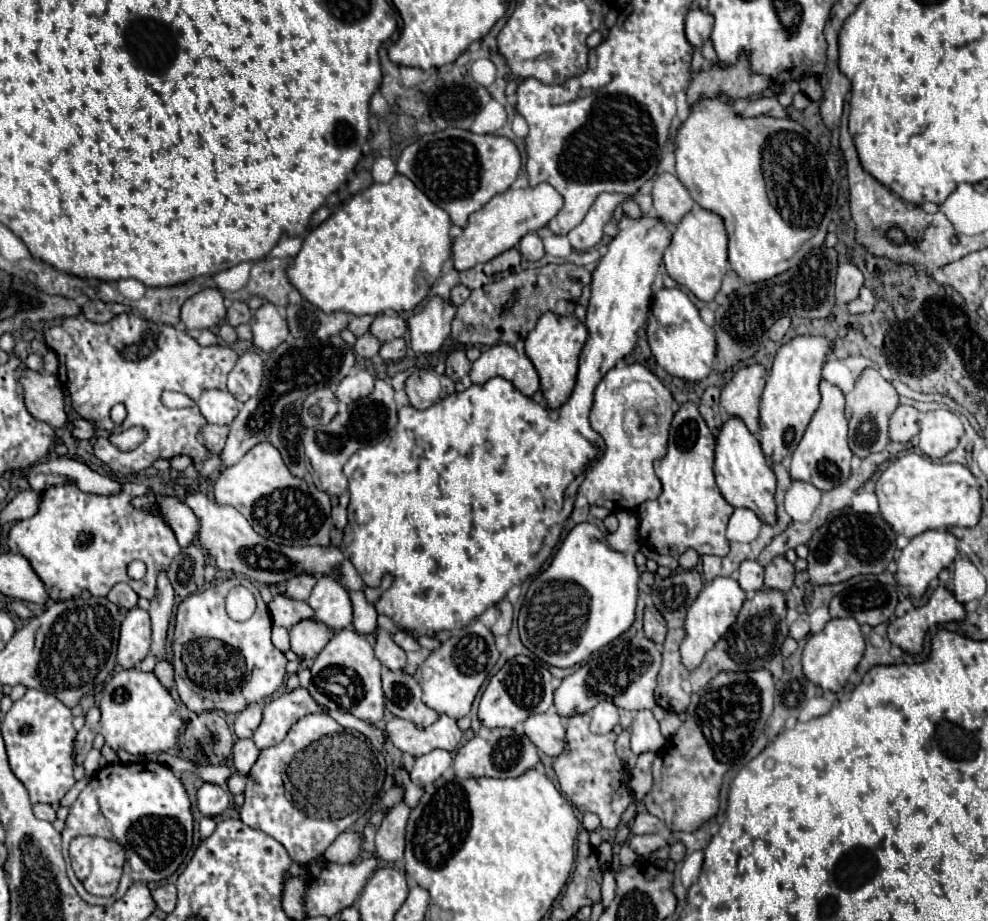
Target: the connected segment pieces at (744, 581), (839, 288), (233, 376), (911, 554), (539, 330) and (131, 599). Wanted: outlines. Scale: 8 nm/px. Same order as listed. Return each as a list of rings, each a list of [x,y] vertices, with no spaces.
[[[744,561],[740,565],[738,583],[744,591],[758,591],[764,587],[764,567],[758,561]]]
[[[842,263],[838,265],[838,277],[836,277],[836,303],[838,305],[846,305],[850,301],[854,301],[860,293],[864,285],[864,277],[860,273],[858,267],[850,265],[850,263]]]
[[[246,351],[238,357],[234,369],[228,375],[228,391],[238,401],[248,401],[258,393],[262,381],[262,359],[254,351]]]
[[[928,529],[928,531],[924,531],[924,533],[916,535],[916,537],[900,551],[900,557],[898,557],[898,561],[896,561],[896,565],[898,565],[896,581],[898,581],[904,589],[908,589],[908,593],[910,593],[912,597],[918,599],[918,597],[924,595],[928,583],[930,583],[934,577],[938,577],[938,573],[954,561],[956,553],[958,553],[958,549],[956,549],[956,537],[954,537],[952,533]]]
[[[544,313],[536,327],[526,337],[526,355],[536,367],[540,375],[540,391],[546,399],[548,409],[558,409],[564,405],[574,389],[576,373],[578,373],[578,357],[588,339],[588,331],[584,323],[576,317],[562,317],[556,313]]]
[[[116,583],[116,585],[112,587],[112,591],[108,593],[108,599],[110,599],[112,603],[116,603],[118,607],[122,607],[124,611],[132,609],[132,607],[138,603],[138,597],[136,597],[134,589],[132,589],[128,583]]]

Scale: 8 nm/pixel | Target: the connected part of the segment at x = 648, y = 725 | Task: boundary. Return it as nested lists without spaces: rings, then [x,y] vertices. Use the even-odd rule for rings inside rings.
[[[650,709],[638,711],[632,723],[632,753],[640,755],[646,751],[660,751],[666,743],[666,737],[660,733],[660,725]]]

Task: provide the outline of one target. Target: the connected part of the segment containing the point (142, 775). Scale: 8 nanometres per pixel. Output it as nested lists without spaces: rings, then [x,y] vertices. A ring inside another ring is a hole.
[[[142,761],[134,765],[126,763],[106,765],[80,791],[78,799],[70,809],[70,815],[66,817],[66,825],[62,831],[62,855],[68,865],[68,879],[86,903],[112,905],[114,901],[124,897],[130,885],[138,881],[144,883],[164,881],[172,873],[176,873],[192,849],[192,833],[194,831],[192,831],[192,811],[188,793],[182,781],[168,767],[156,761]],[[108,833],[116,837],[116,841],[124,847],[124,851],[128,849],[126,875],[122,875],[120,887],[112,897],[96,897],[90,895],[82,887],[82,883],[74,877],[74,871],[70,871],[68,843],[76,835],[98,835],[108,839]]]

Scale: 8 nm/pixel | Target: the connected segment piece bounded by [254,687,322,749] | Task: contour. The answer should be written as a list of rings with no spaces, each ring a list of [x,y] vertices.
[[[296,687],[280,697],[272,699],[264,705],[264,715],[260,727],[254,731],[254,743],[258,749],[272,747],[280,743],[288,729],[304,715],[322,713],[322,707],[314,701],[314,697],[304,689]]]

